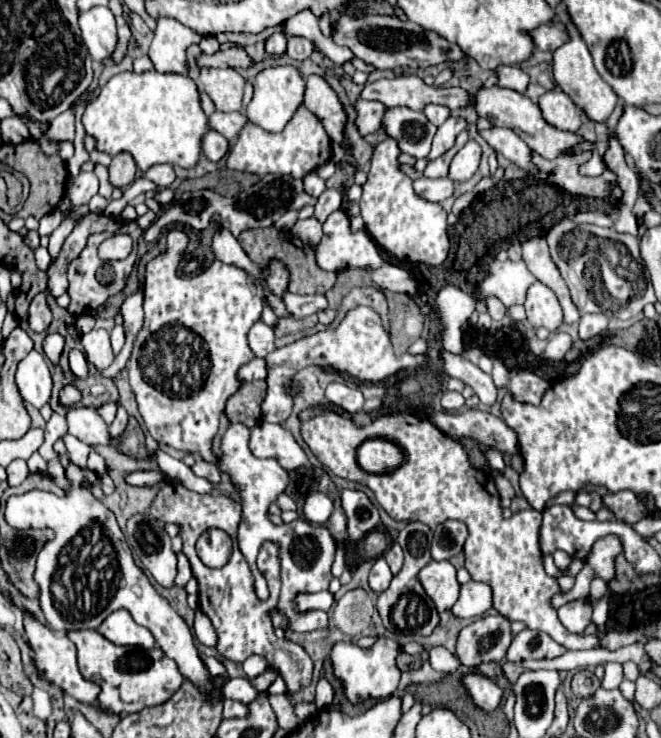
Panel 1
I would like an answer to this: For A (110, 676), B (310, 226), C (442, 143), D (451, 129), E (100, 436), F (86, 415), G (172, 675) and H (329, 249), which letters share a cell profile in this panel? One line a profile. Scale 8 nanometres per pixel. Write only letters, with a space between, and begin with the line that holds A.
A G
B
C D
E F
H

